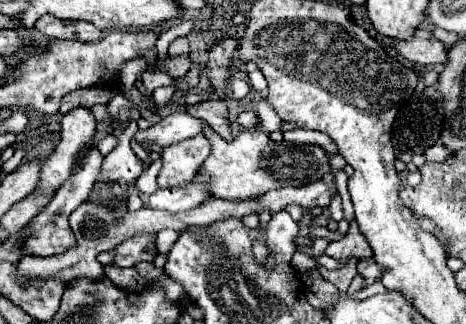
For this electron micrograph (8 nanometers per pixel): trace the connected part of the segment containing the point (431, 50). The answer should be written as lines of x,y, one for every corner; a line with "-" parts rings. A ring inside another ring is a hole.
416,30
414,38
408,42
394,42
396,50
410,62
416,64
446,64
446,46
432,36
428,30

